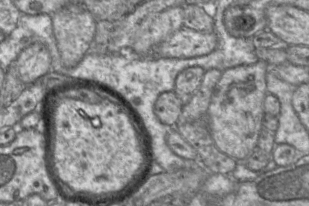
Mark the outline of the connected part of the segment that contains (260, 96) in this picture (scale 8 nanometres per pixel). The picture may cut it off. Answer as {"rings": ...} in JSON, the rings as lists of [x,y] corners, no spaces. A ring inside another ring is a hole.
{"rings":[[[259,59],[252,65],[229,68],[222,73],[208,108],[208,126],[216,147],[238,162],[245,160],[256,148],[265,116],[263,102],[268,94],[266,76],[269,64]]]}

